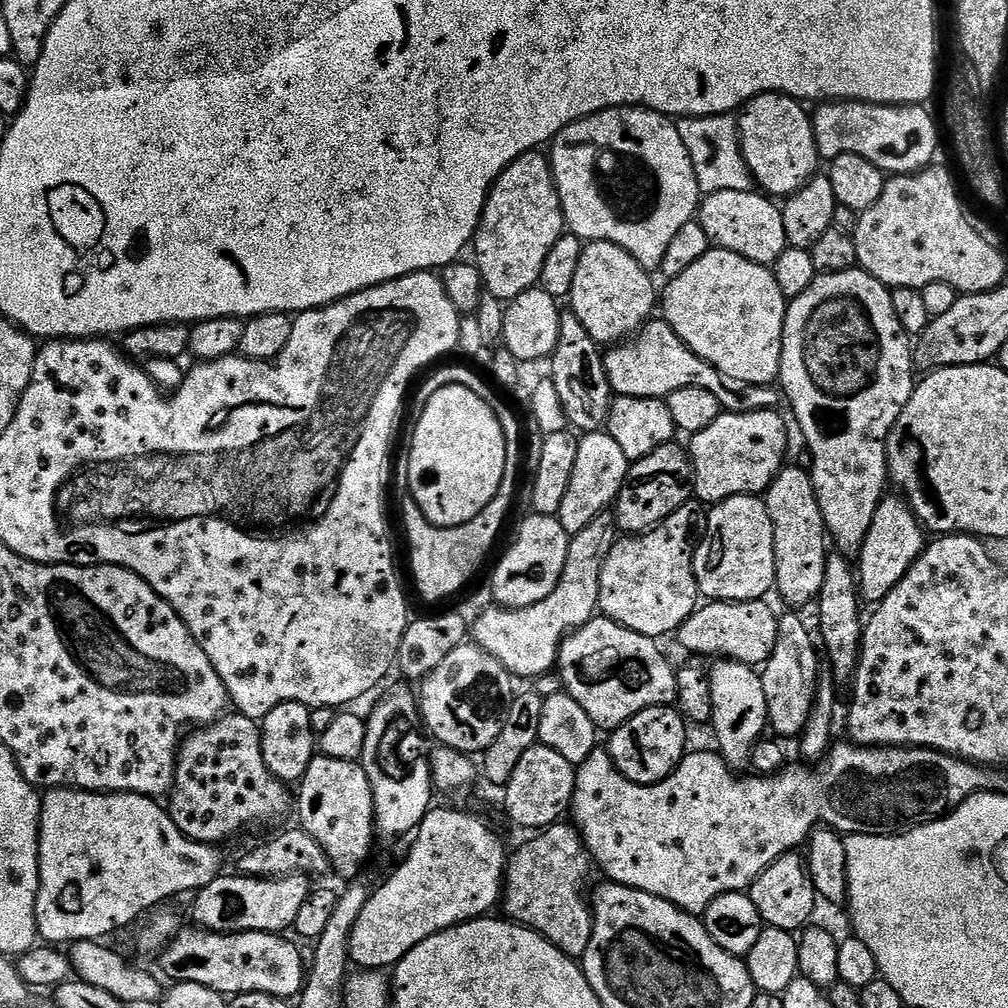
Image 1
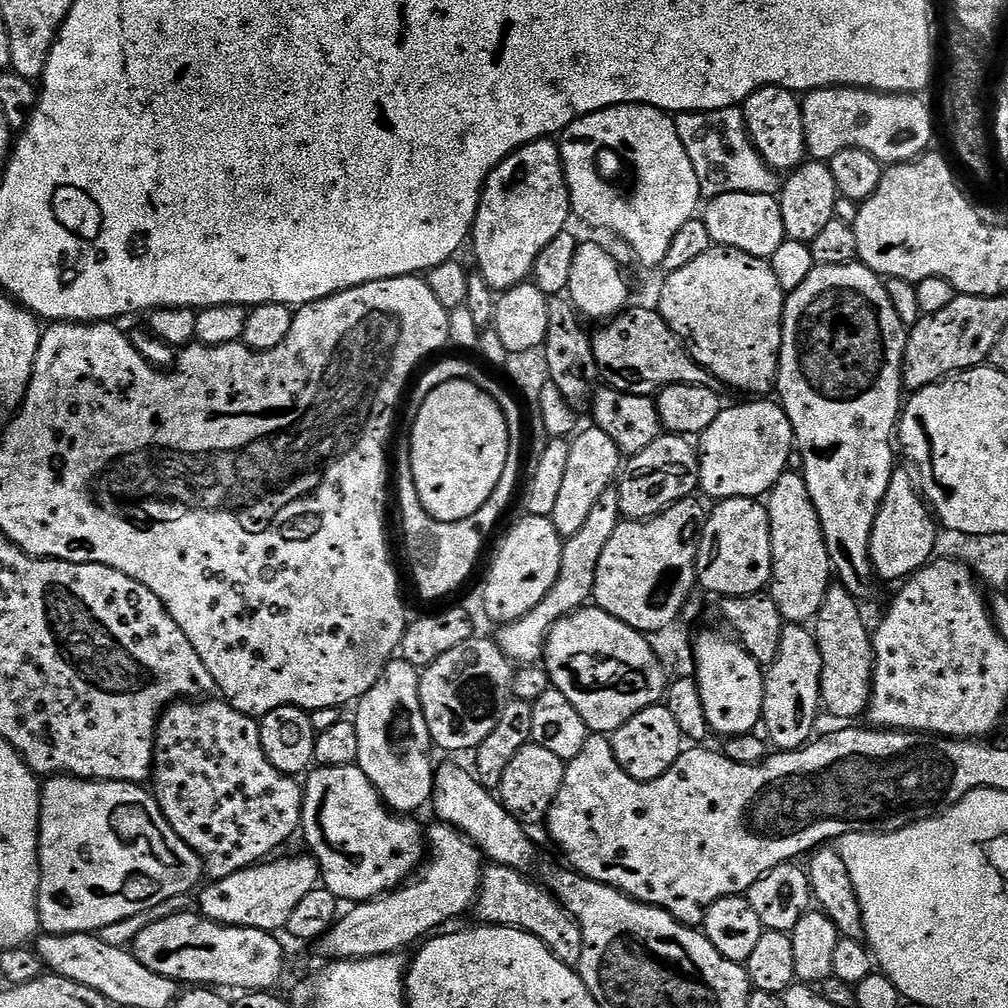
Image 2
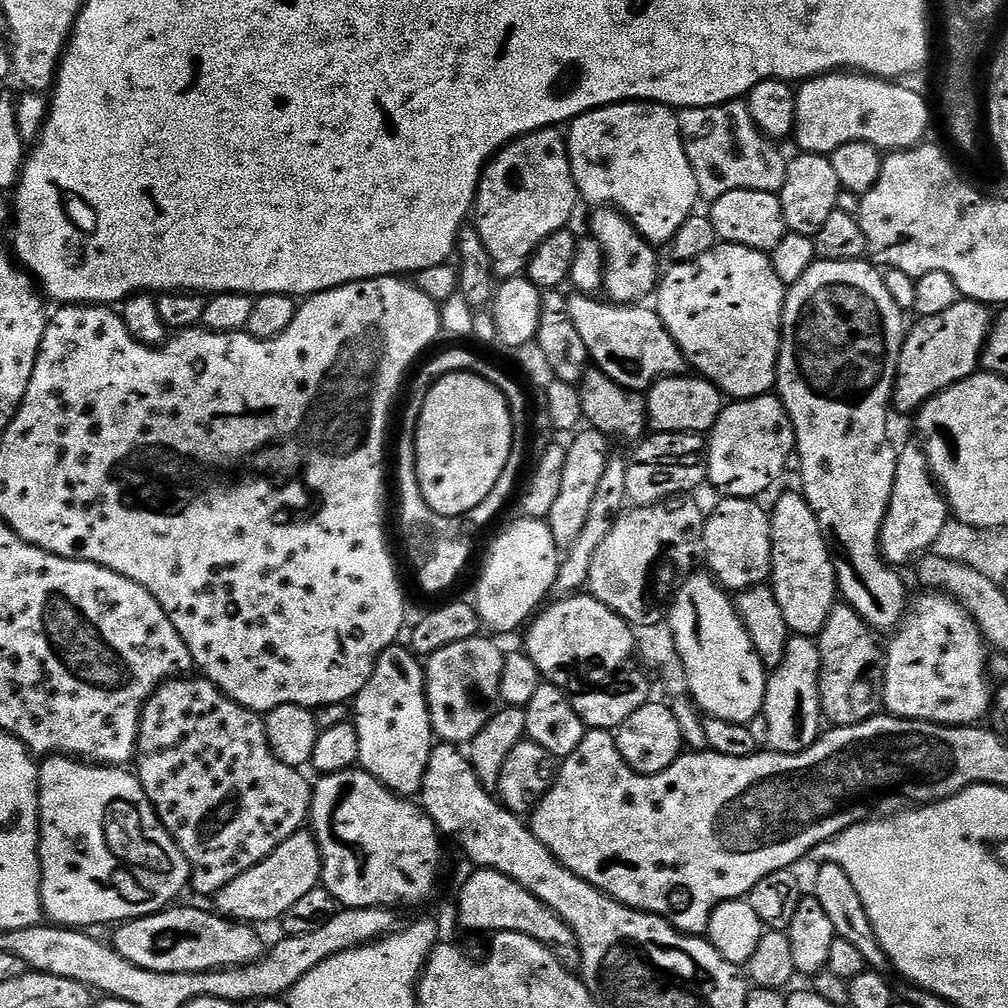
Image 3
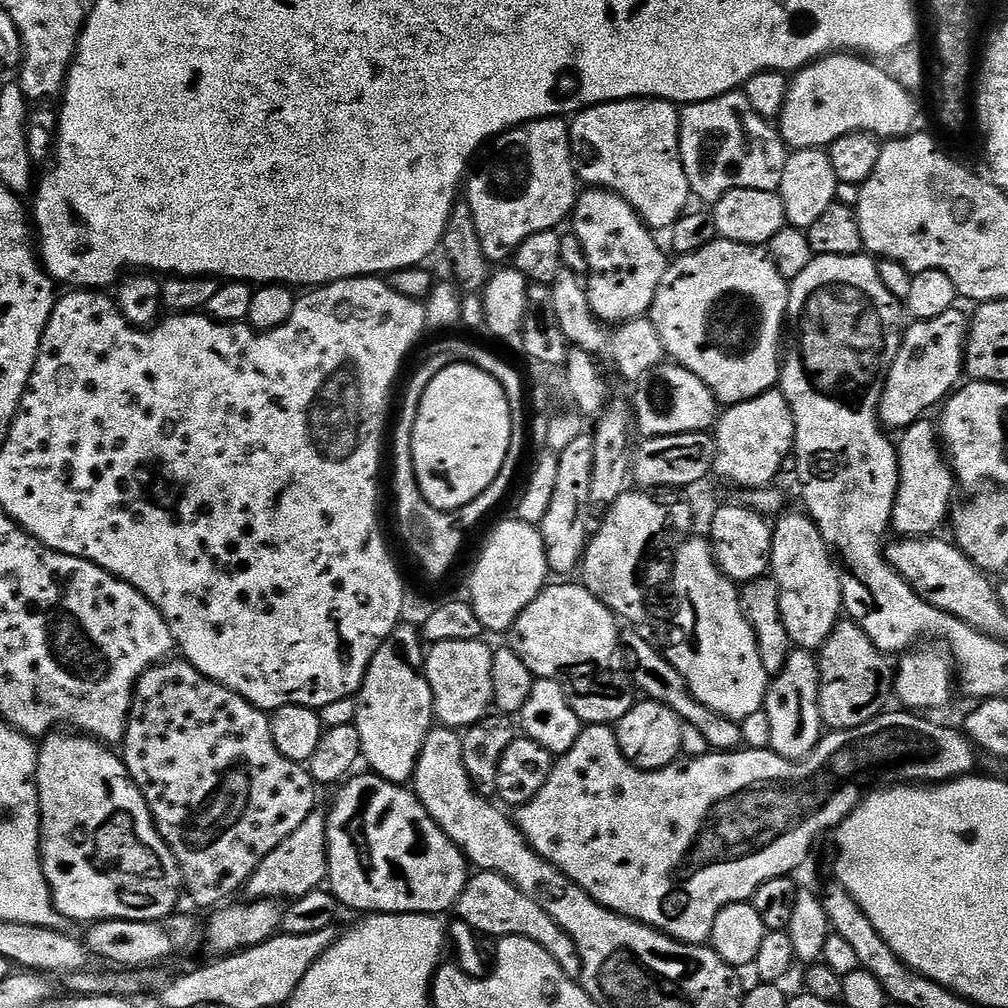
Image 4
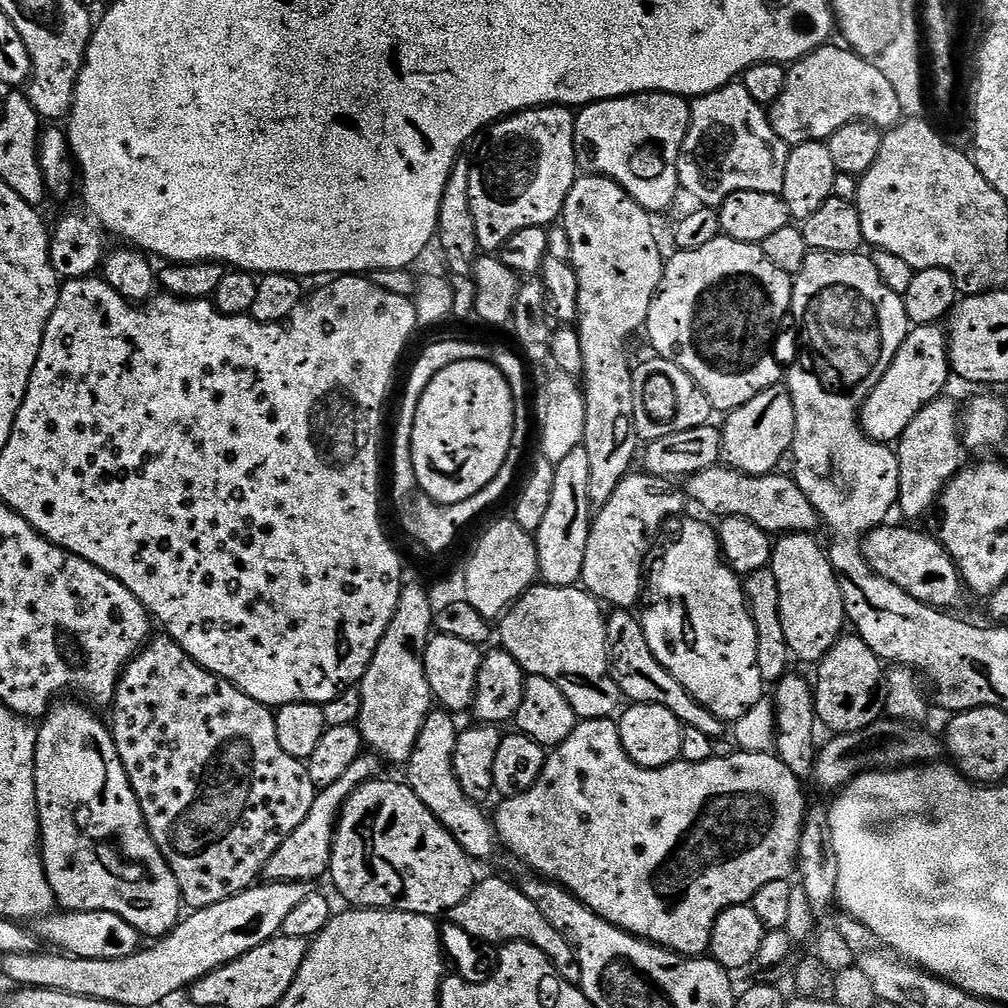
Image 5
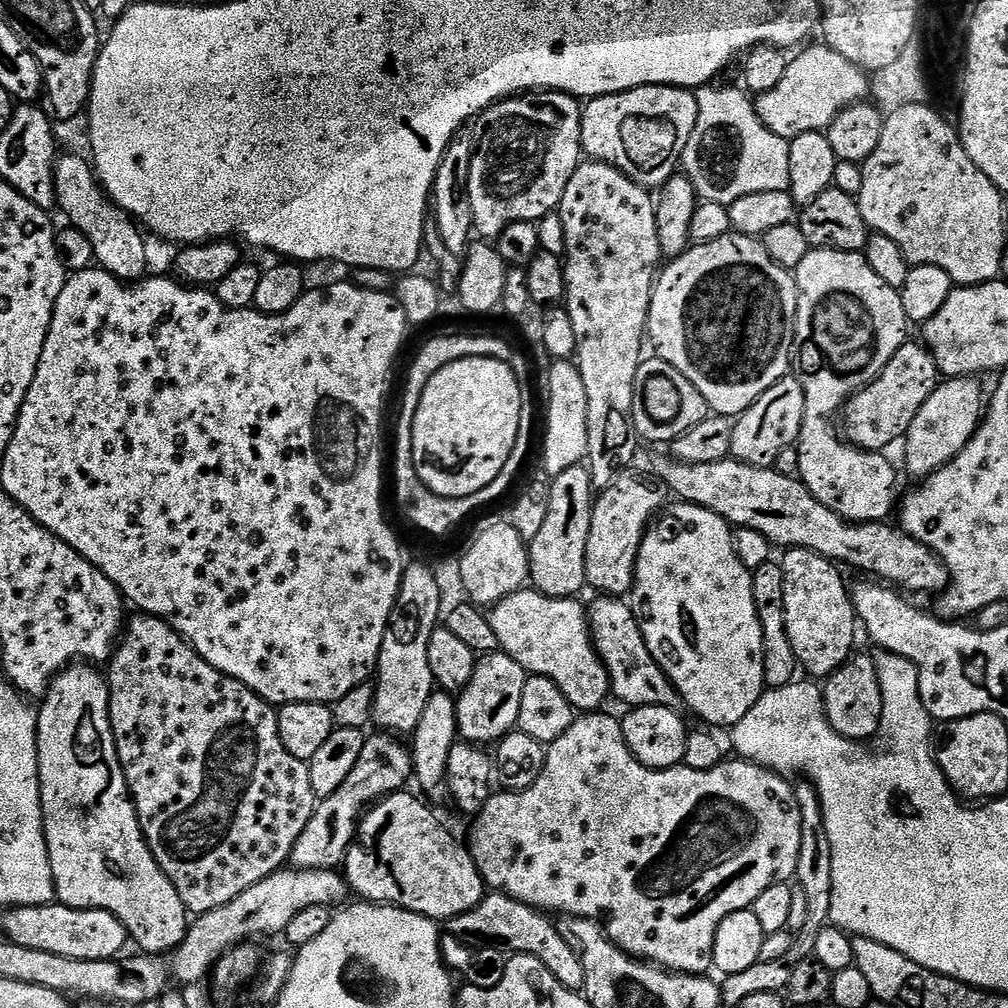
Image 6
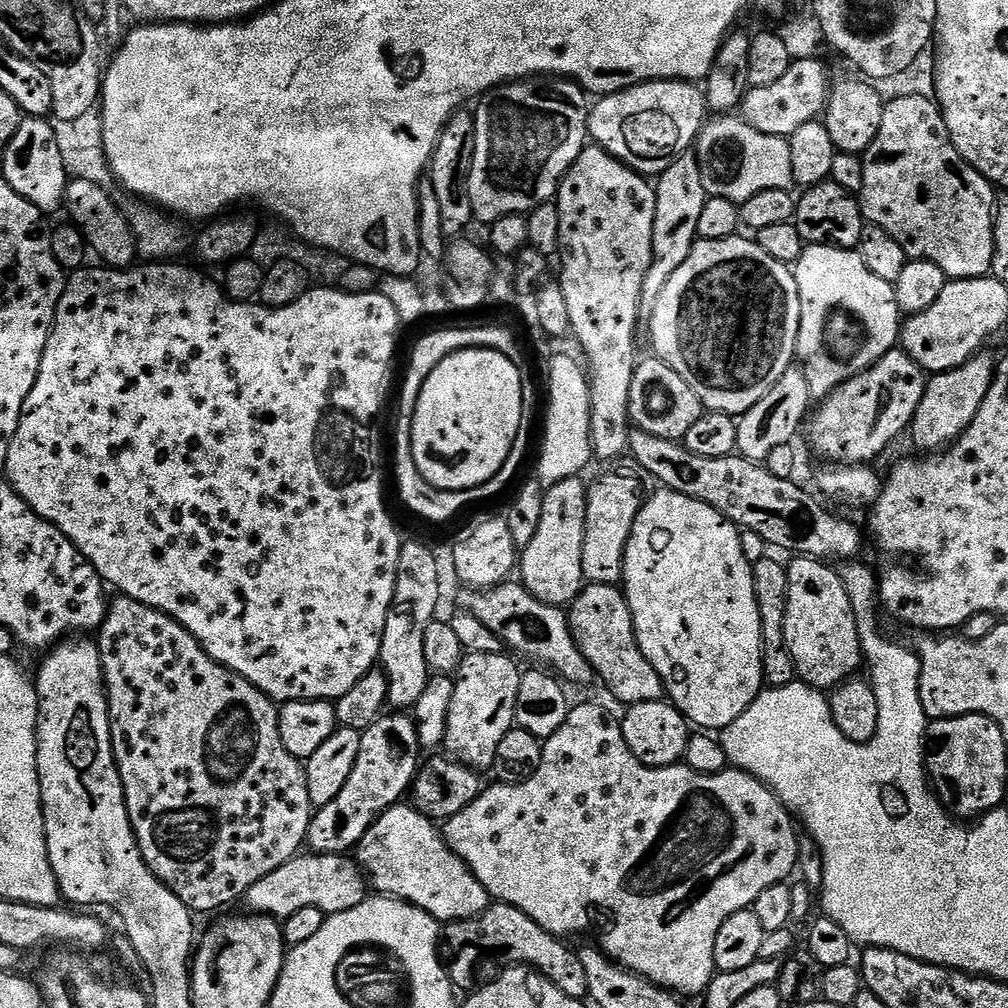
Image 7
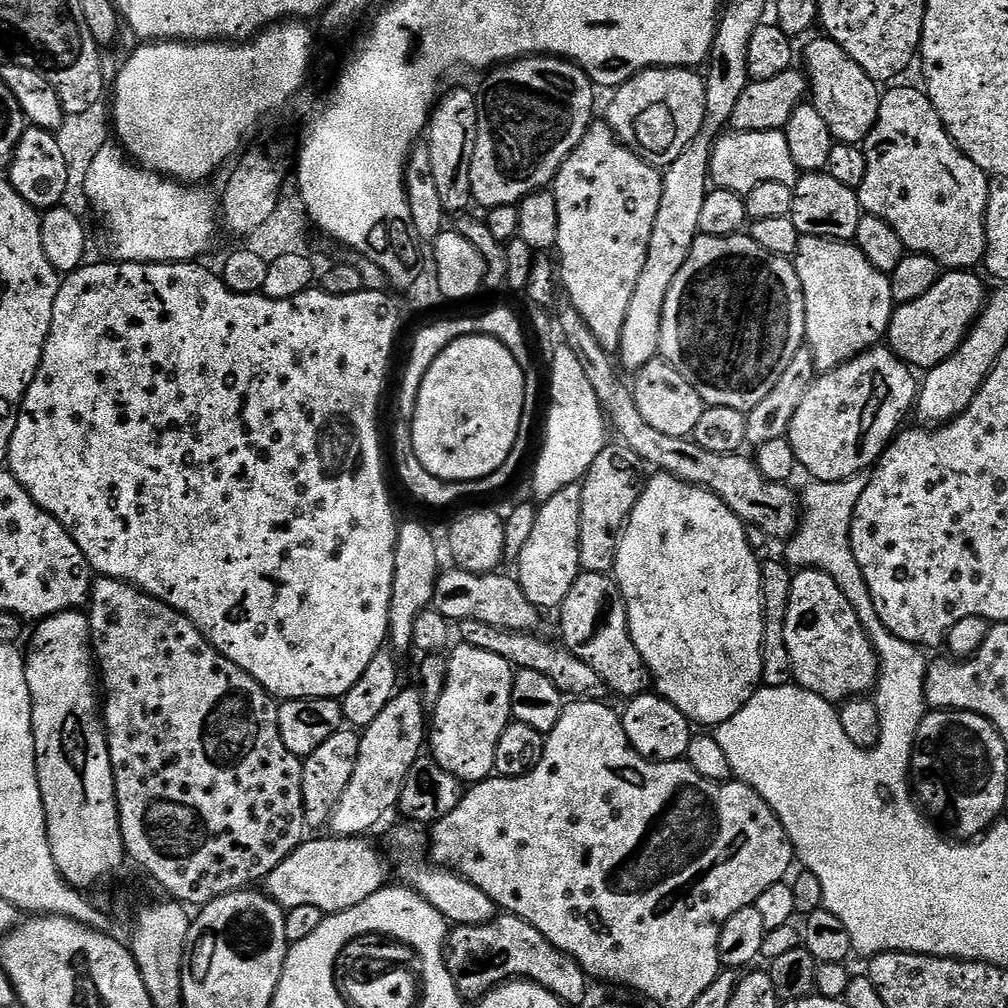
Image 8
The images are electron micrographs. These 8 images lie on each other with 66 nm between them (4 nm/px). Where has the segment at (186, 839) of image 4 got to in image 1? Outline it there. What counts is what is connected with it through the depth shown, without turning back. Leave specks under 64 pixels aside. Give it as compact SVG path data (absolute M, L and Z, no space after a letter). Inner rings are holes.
M225 714L213 724L189 731L181 739L176 783L167 797L166 811L182 835L199 844L220 846L243 828L282 819L294 804L288 788L285 781L270 774L270 766L262 758L260 724L239 714Z

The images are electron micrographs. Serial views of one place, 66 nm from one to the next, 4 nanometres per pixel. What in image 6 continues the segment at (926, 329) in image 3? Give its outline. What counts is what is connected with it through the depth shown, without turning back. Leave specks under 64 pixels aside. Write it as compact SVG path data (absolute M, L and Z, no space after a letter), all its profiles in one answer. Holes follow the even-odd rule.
M906 342L890 358L886 370L874 378L861 392L857 392L842 409L842 436L850 444L863 448L866 452L888 450L892 443L899 441L907 432L914 414L930 398L938 383L938 373L934 358L923 343Z

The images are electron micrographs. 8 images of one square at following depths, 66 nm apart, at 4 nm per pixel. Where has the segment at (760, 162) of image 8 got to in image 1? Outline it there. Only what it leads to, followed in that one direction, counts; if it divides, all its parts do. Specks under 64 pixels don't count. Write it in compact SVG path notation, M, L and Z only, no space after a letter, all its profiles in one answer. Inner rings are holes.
M735 115L685 116L677 119L675 126L678 134L682 134L686 154L690 154L690 162L694 166L701 193L722 190L753 191L754 177L740 149L740 129Z

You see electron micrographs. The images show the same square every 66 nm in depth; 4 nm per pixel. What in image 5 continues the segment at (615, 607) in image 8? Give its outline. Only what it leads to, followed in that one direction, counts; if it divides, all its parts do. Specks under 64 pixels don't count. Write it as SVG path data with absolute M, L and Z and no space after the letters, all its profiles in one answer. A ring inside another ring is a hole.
M616 610L607 617L608 658L614 682L618 682L620 687L621 697L633 704L666 706L666 710L670 710L670 714L674 714L674 718L678 718L685 728L699 730L714 742L719 741L719 736L726 728L725 721L710 714L710 710L692 697L686 686L682 686L682 682L678 682L678 678L674 678L674 674L670 674L670 670L666 670L662 662L658 662L658 658L654 658L650 642L646 642L644 628L639 619L632 615L628 610Z

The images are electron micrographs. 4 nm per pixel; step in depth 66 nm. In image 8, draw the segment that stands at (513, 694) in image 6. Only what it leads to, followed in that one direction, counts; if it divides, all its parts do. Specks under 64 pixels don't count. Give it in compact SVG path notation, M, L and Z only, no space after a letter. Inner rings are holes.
M465 642L458 643L448 656L448 678L444 691L439 693L436 713L430 716L431 759L454 774L462 782L479 782L489 779L496 772L496 751L502 734L508 729L512 715L512 682L514 668L504 657L476 649Z

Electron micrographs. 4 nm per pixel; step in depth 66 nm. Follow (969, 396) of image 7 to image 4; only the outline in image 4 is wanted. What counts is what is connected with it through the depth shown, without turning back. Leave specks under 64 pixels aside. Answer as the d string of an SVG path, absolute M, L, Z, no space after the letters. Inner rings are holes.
M921 418L914 421L909 428L899 433L896 456L900 467L900 485L896 491L896 501L892 511L891 531L900 538L928 538L940 528L940 523L947 521L950 509L953 507L952 491L958 488L958 481L952 471L951 463L946 459L945 449L942 447L940 434L935 423L931 419Z

